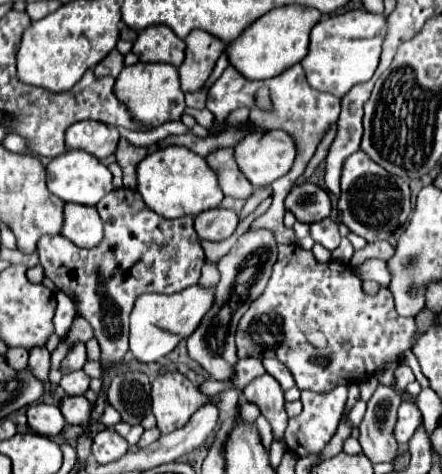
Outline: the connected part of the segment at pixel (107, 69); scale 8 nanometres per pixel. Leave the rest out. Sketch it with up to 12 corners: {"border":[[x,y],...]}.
{"border":[[113,49],[93,71],[97,77],[117,77],[123,55]]}

